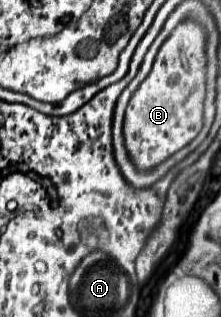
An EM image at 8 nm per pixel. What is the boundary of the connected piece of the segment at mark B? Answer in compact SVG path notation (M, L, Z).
M195 21L181 23L159 49L149 77L129 101L125 113L125 147L133 163L149 169L185 147L203 123L205 99L205 33Z

